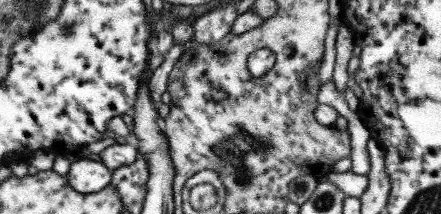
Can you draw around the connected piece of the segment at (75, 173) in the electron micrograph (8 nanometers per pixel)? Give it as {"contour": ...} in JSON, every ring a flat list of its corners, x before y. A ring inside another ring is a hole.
{"contour":[[88,159,72,162,68,174,64,176,68,181,68,187,81,194,92,194,106,188,112,180,111,172,100,162]]}

